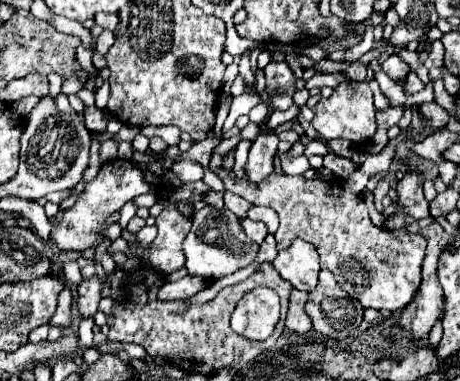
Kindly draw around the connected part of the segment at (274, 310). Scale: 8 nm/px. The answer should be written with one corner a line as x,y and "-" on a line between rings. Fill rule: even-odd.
253,288
235,306
231,328
247,340
265,340
279,320
279,298
269,288

